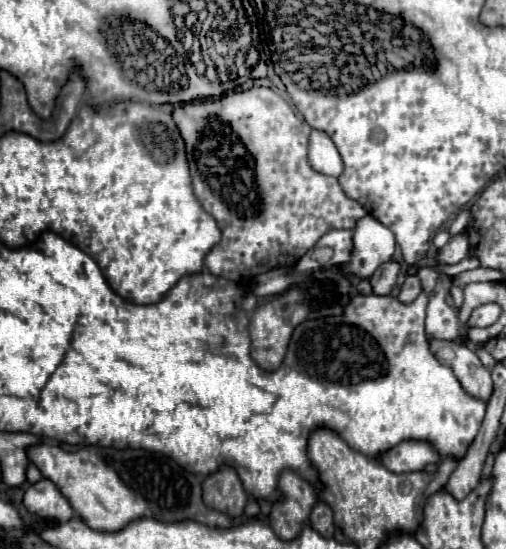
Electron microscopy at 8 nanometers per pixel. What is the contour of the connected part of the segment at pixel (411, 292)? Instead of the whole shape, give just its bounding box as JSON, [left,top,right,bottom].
[398,275,422,303]

